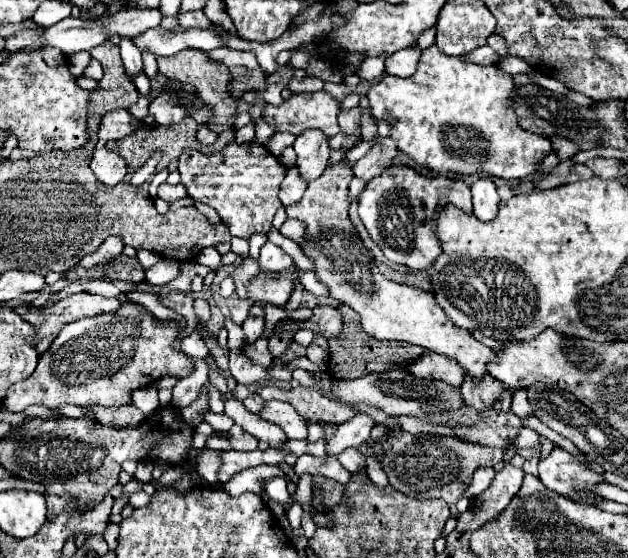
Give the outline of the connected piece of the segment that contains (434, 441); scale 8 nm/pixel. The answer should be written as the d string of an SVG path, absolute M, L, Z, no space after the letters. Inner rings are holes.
M519 428L519 436L505 448L489 448L459 440L455 436L439 434L409 434L405 430L387 430L381 438L375 440L383 448L381 468L385 470L389 484L411 496L411 498L443 498L447 504L455 504L465 488L469 486L473 472L481 466L495 466L503 460L509 448L529 448L539 444L539 434L529 428Z

